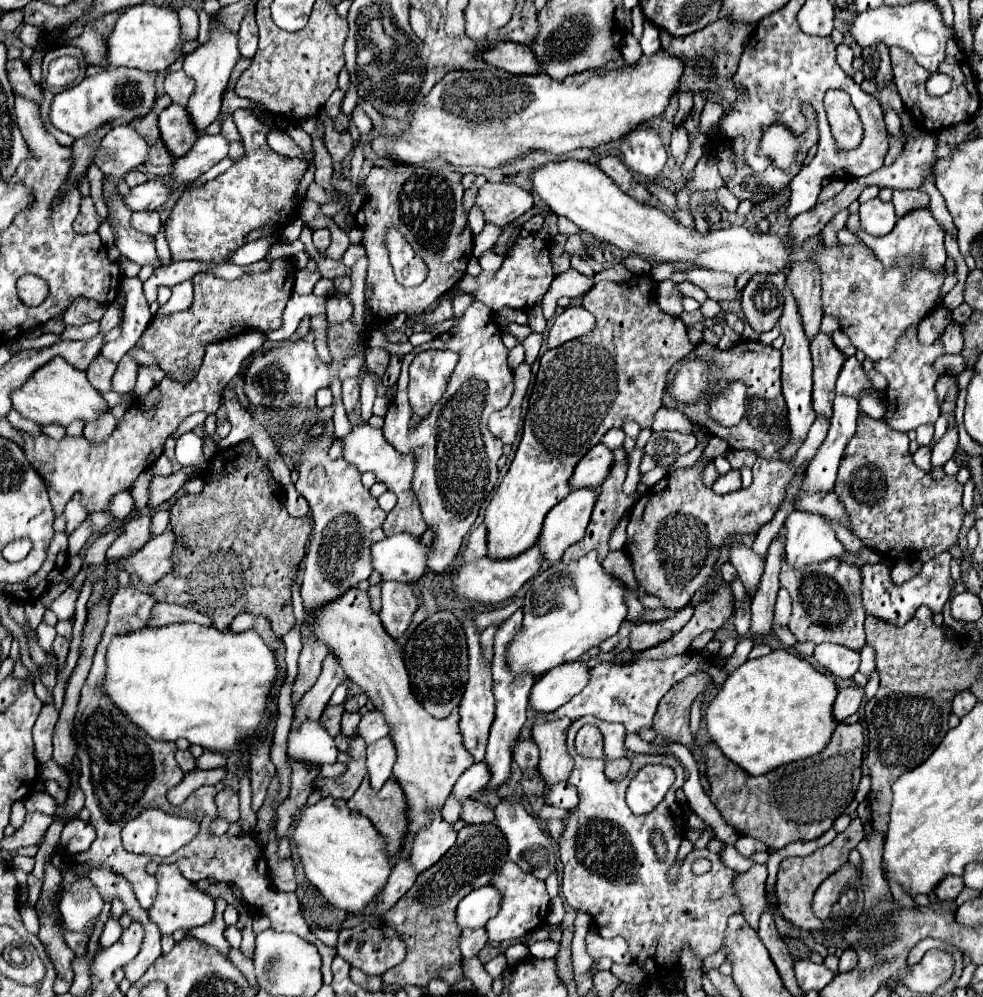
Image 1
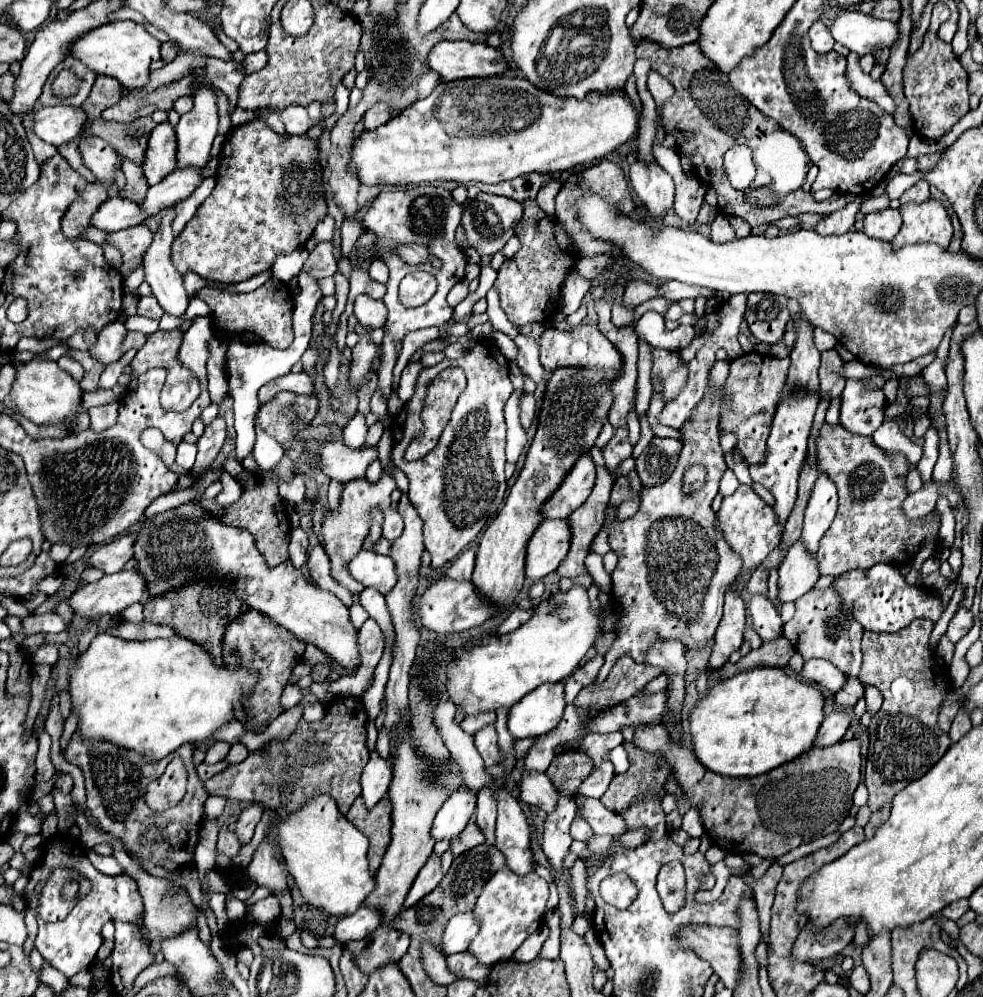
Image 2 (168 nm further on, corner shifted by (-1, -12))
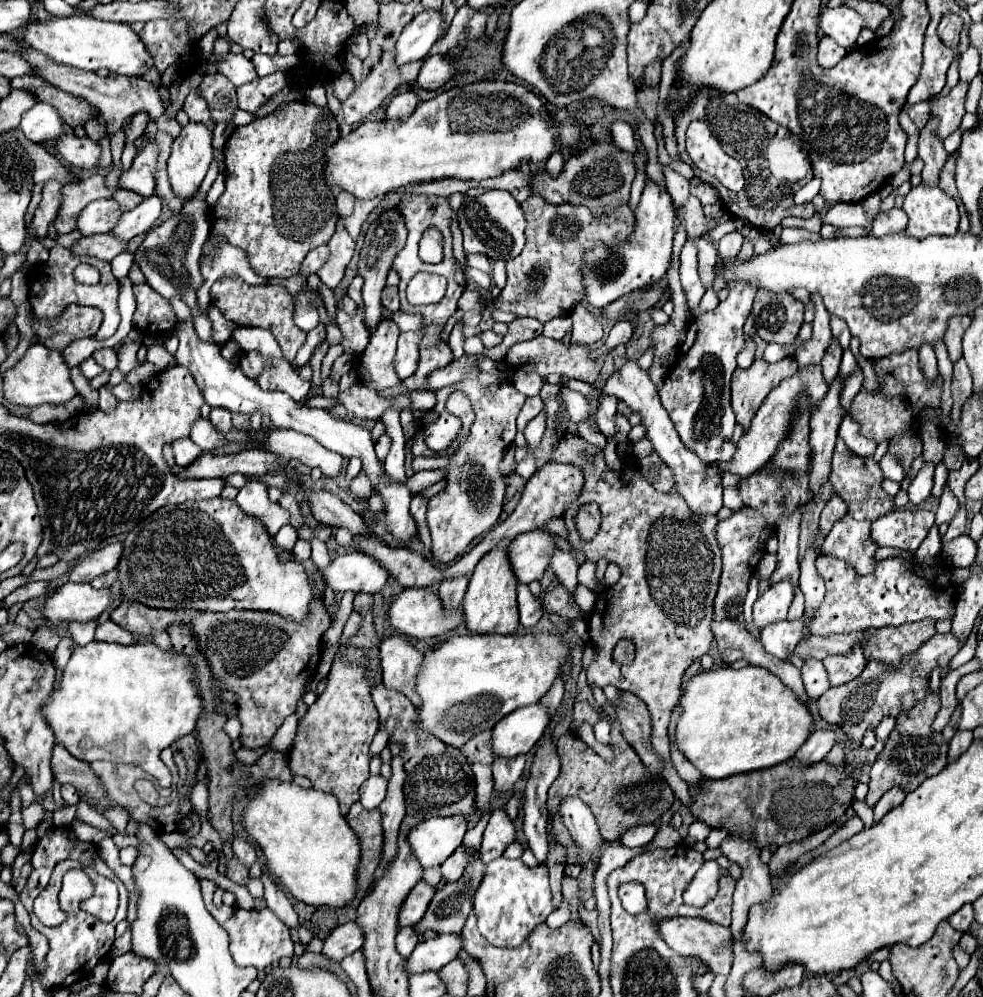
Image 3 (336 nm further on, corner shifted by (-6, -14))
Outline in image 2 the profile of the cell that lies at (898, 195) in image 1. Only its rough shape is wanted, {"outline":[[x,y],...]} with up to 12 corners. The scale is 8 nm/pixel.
{"outline":[[916,182],[900,196],[900,204],[918,204],[930,198],[928,182]]}

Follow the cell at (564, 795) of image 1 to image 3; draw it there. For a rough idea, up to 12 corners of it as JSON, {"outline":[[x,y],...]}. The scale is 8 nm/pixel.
{"outline":[[655,824],[629,828],[621,834],[627,848],[645,846],[657,832]]}

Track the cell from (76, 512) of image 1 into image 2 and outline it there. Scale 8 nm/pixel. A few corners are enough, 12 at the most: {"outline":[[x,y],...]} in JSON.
{"outline":[[54,544],[50,556],[64,562],[70,554],[68,544]]}

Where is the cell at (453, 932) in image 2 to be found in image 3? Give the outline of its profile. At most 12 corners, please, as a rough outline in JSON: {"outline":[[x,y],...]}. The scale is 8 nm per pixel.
{"outline":[[461,938],[421,940],[405,960],[407,974],[437,972],[457,958]]}

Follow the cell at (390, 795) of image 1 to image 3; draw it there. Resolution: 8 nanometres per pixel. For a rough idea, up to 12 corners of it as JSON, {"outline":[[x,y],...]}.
{"outline":[[353,804],[345,816],[361,844],[357,908],[381,860],[383,830],[379,810]]}

